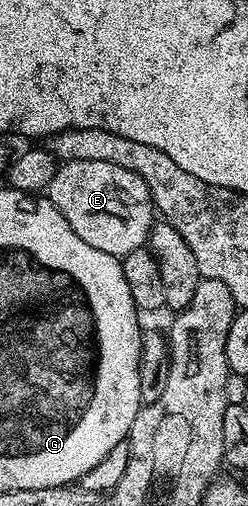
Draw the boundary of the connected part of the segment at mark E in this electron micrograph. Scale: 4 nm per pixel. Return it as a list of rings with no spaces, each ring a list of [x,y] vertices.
[[[97,160],[62,162],[50,181],[47,196],[85,243],[120,259],[146,244],[155,222],[148,185],[135,172],[115,163]]]

